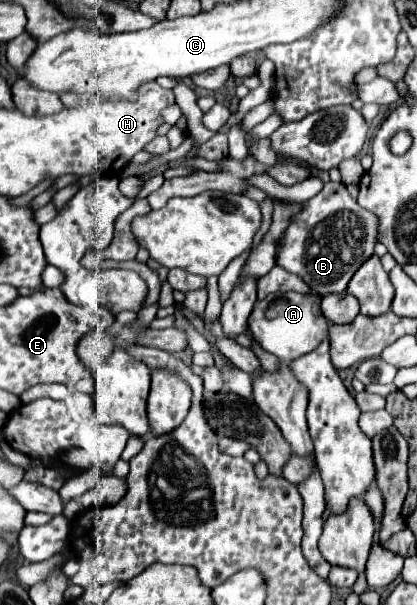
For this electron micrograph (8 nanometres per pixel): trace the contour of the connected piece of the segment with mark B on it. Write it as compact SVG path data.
M329 182L303 210L295 216L287 236L283 236L283 252L279 252L279 266L303 278L319 296L345 292L353 274L375 254L379 218L357 204L349 196L343 182Z

